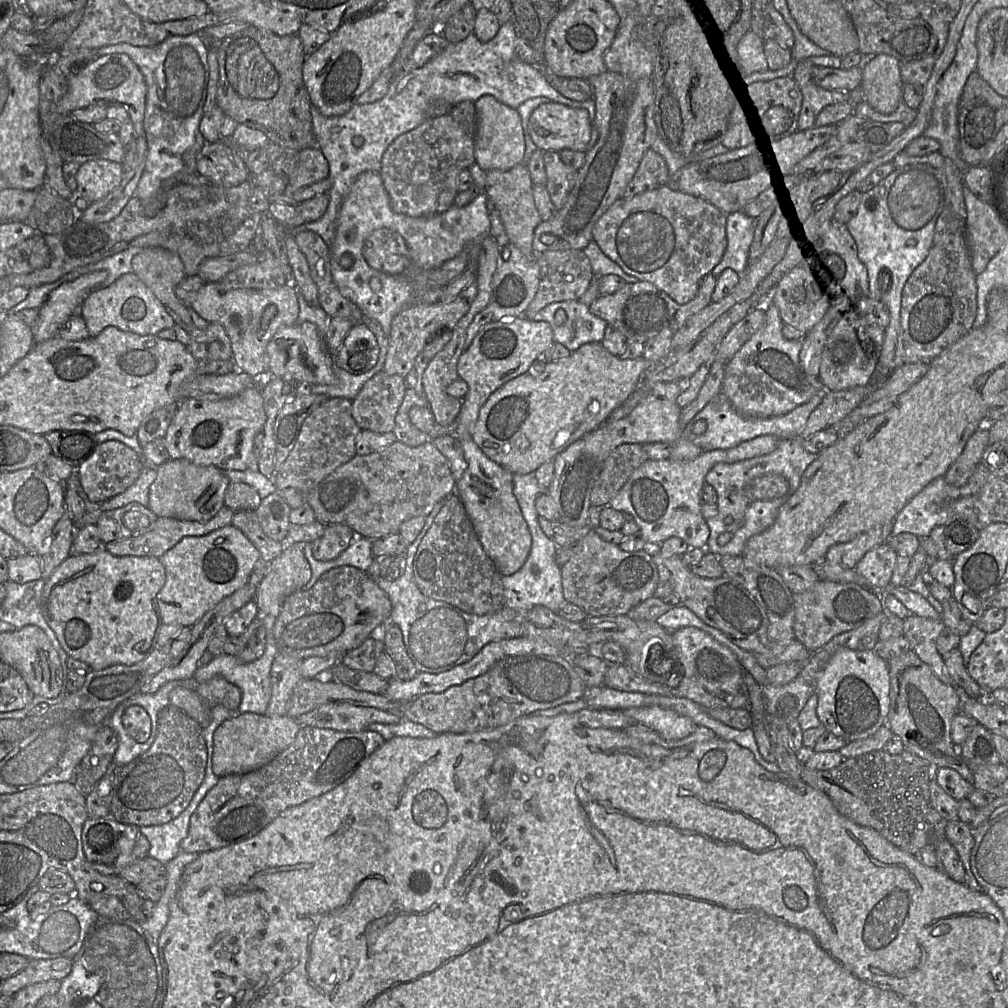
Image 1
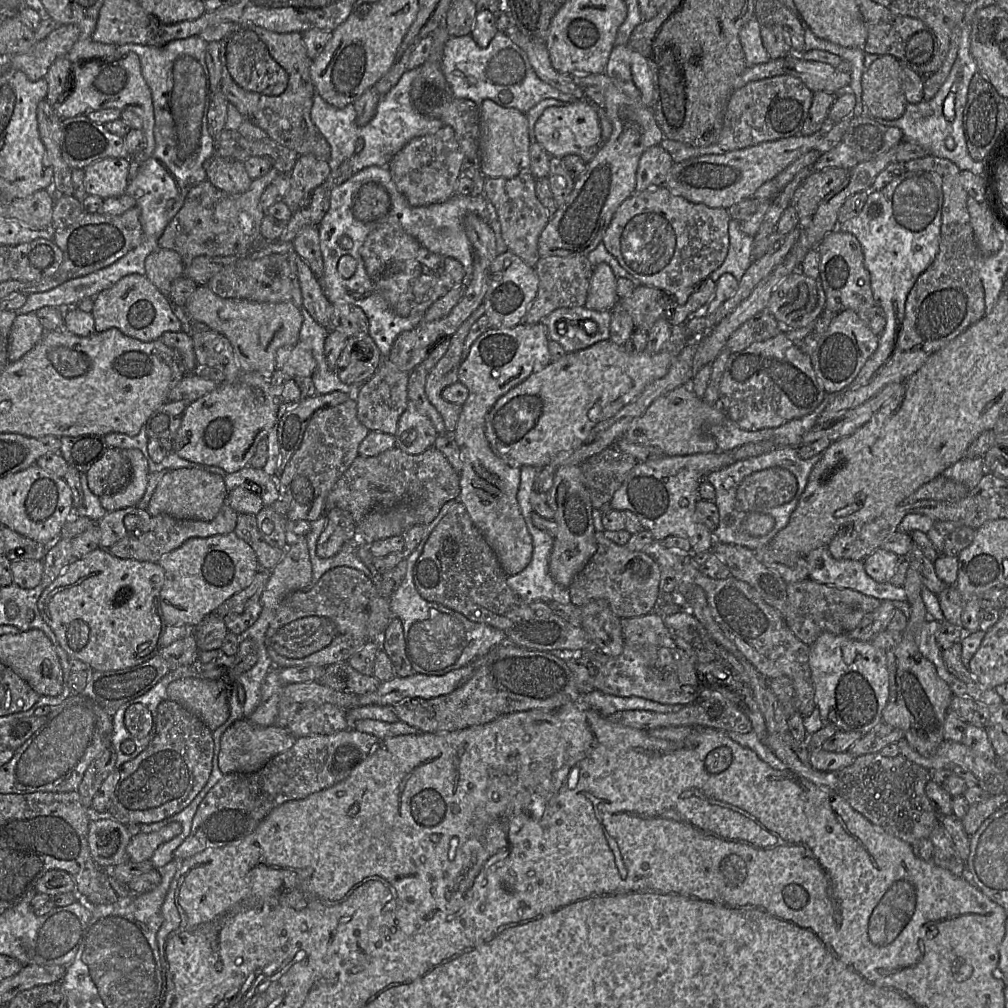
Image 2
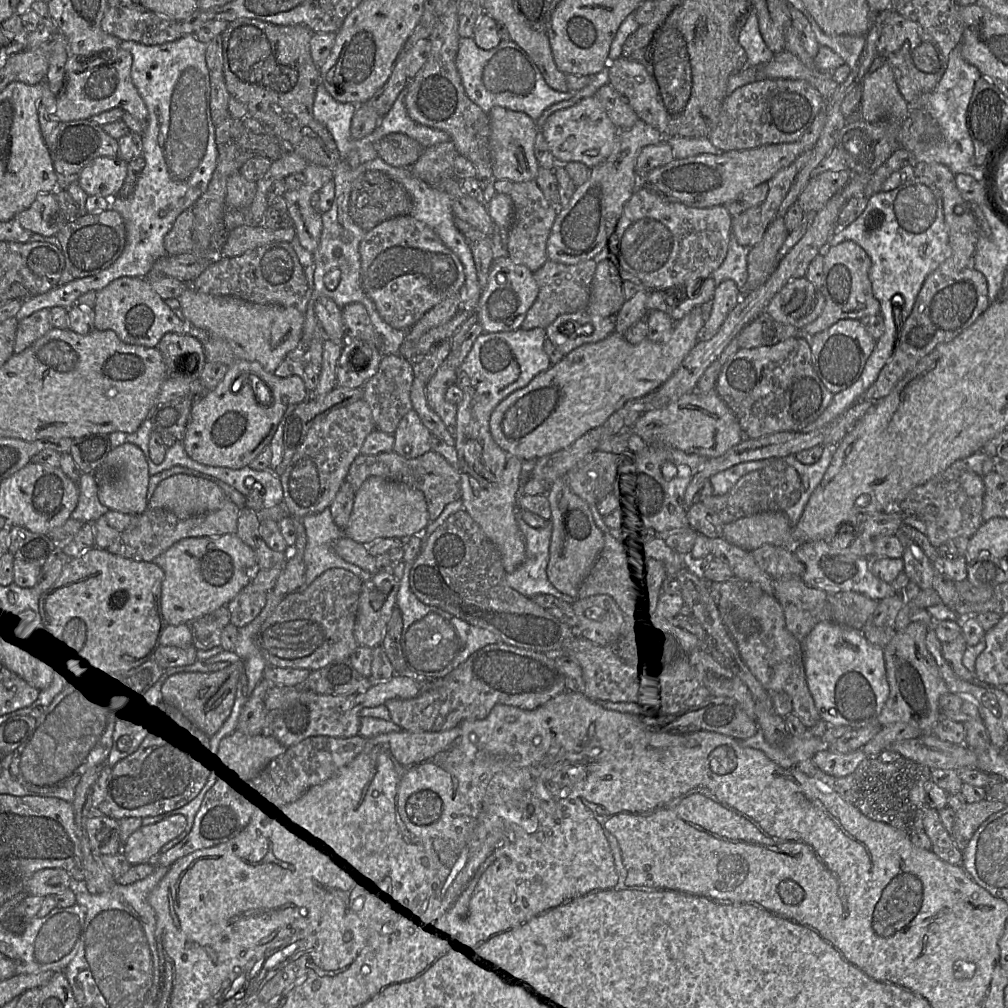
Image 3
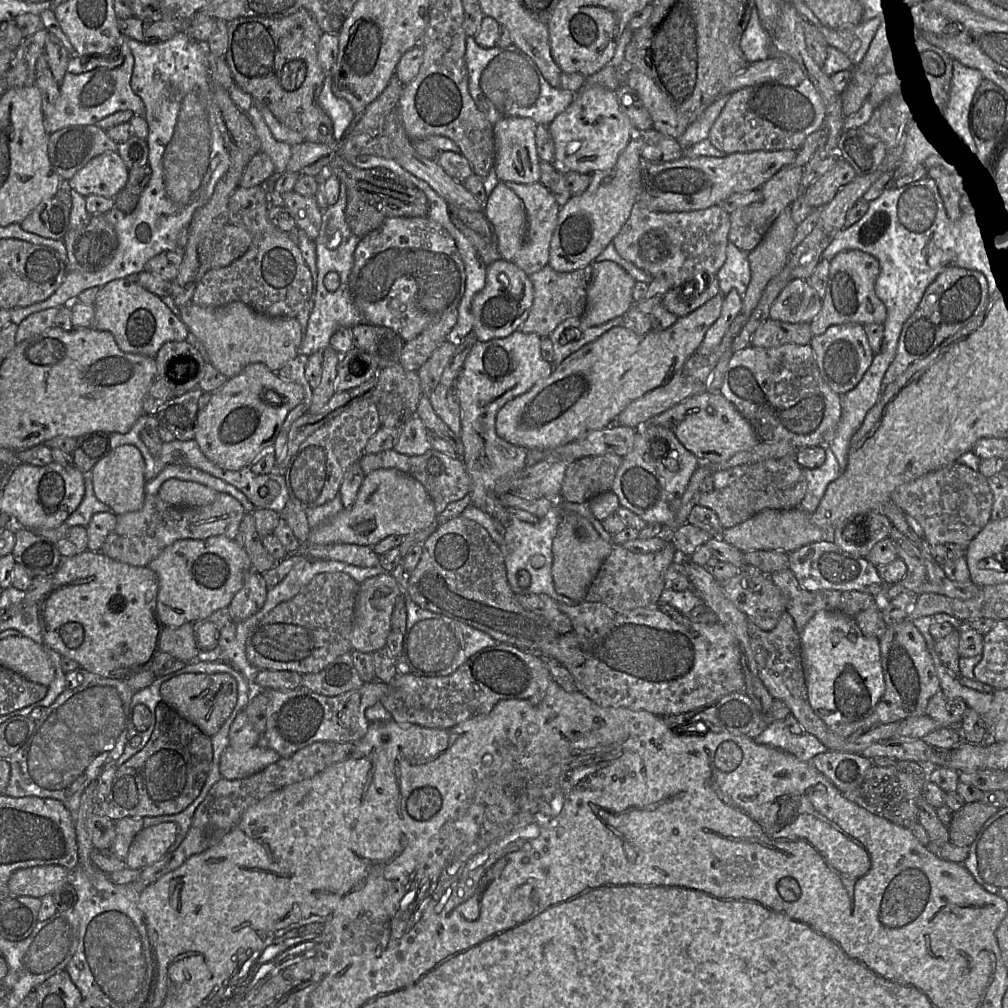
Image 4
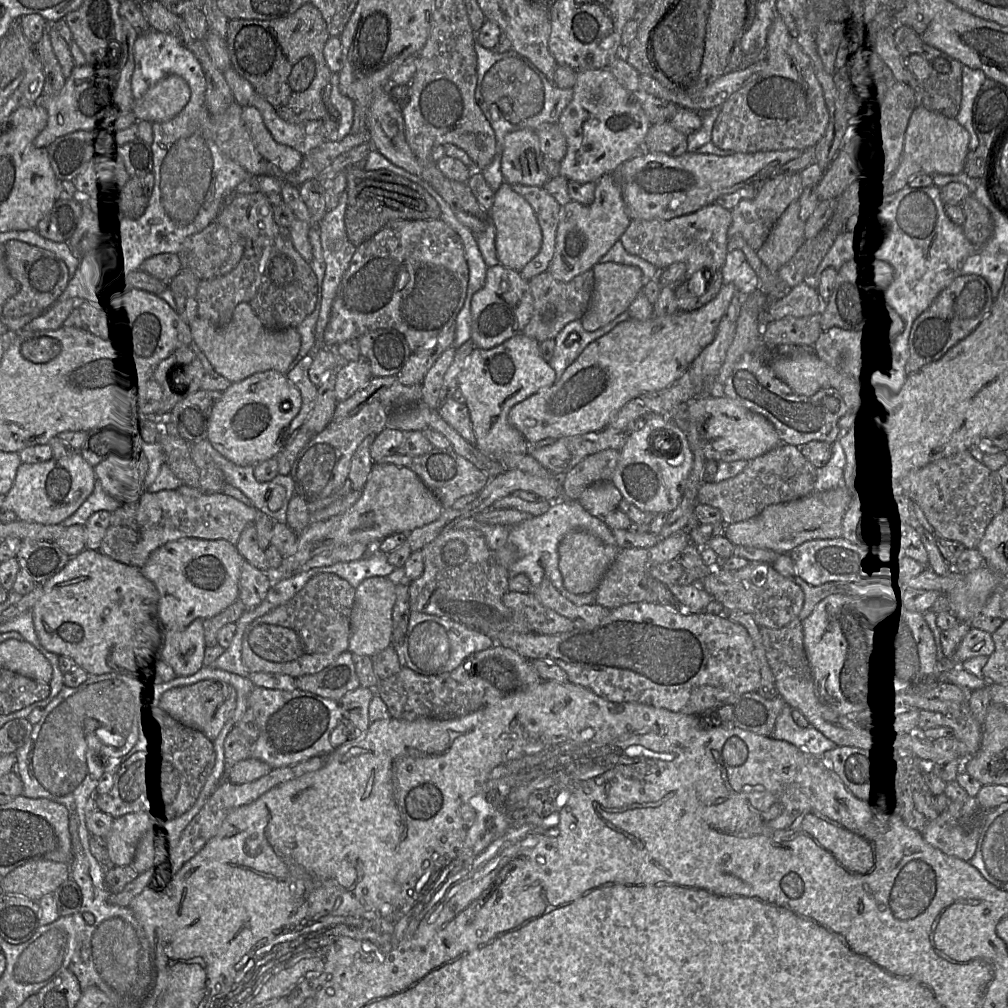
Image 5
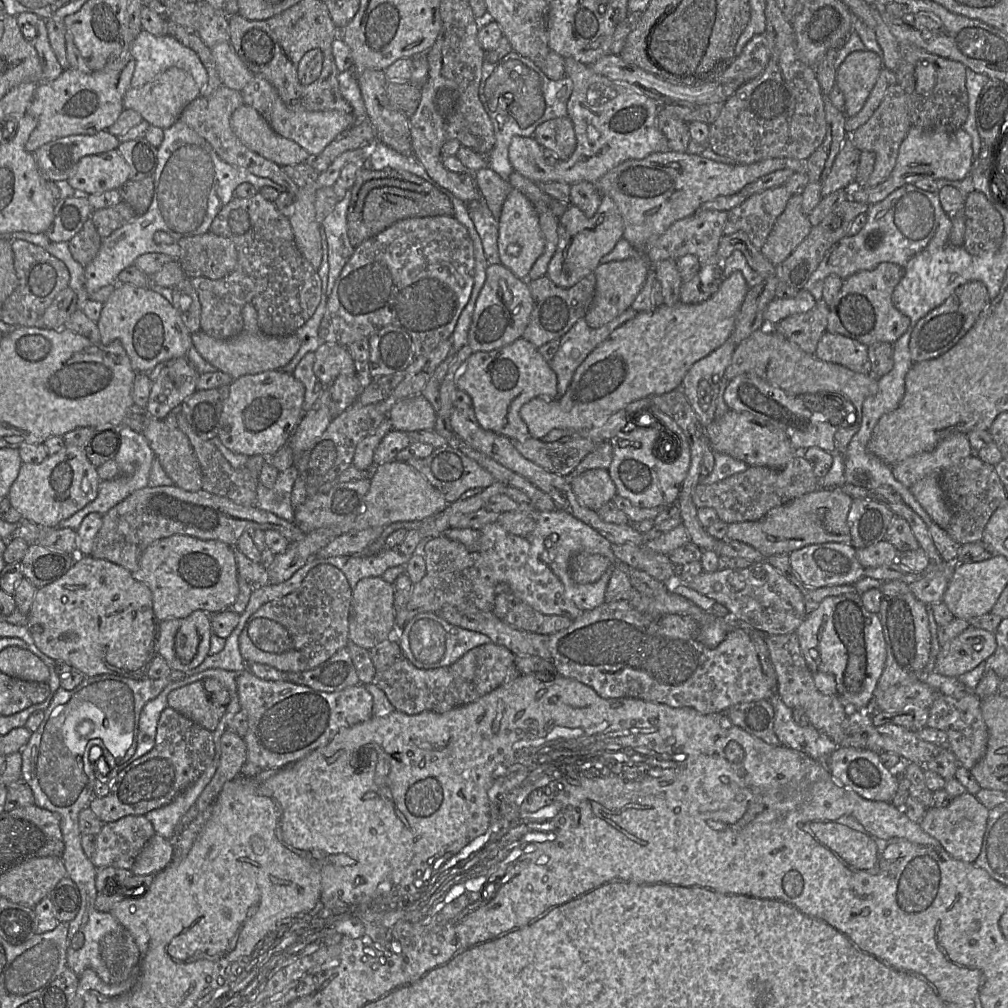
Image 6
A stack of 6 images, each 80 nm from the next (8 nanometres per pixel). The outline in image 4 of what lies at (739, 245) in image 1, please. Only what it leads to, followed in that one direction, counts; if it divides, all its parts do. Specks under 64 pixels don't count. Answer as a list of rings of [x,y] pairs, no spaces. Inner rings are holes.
[[[729,241],[725,263],[716,276],[720,293],[726,295],[730,290],[736,289],[743,297],[751,280],[748,252]]]

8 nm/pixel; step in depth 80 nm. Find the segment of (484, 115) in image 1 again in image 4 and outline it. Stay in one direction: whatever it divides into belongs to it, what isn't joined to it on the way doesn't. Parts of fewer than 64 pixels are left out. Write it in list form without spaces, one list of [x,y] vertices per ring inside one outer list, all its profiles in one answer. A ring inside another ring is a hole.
[[[504,117],[493,125],[494,168],[500,182],[531,184],[540,181],[541,171],[536,147],[536,127],[536,122],[527,117]]]

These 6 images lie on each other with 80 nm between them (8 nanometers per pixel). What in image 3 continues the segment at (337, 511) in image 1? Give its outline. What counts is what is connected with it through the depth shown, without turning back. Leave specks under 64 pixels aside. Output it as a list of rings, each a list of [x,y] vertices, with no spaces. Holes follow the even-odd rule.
[[[432,449],[416,458],[406,458],[394,450],[376,455],[359,454],[352,462],[345,481],[351,485],[354,491],[358,491],[370,476],[379,476],[386,480],[400,482],[423,492],[430,522],[441,514],[448,503],[459,500],[461,497],[461,480],[458,468]]]

